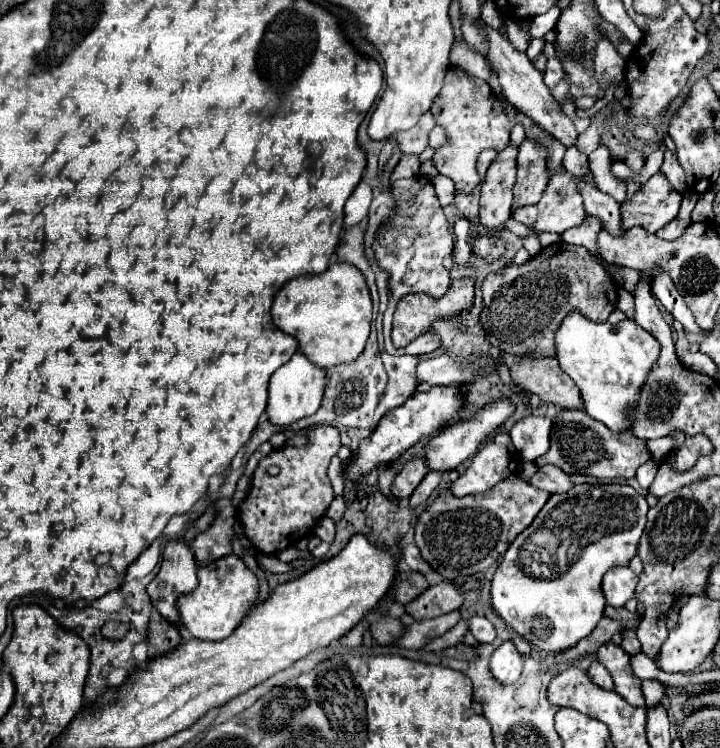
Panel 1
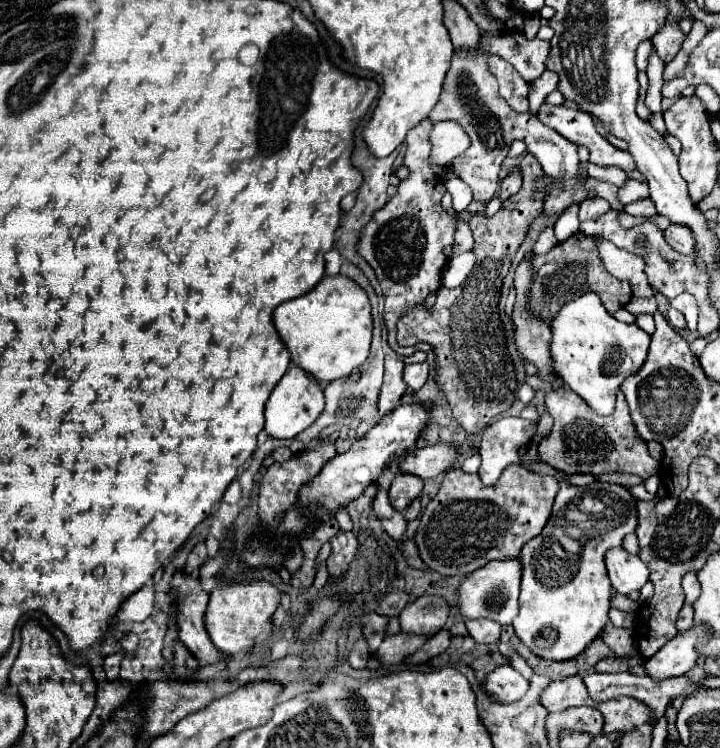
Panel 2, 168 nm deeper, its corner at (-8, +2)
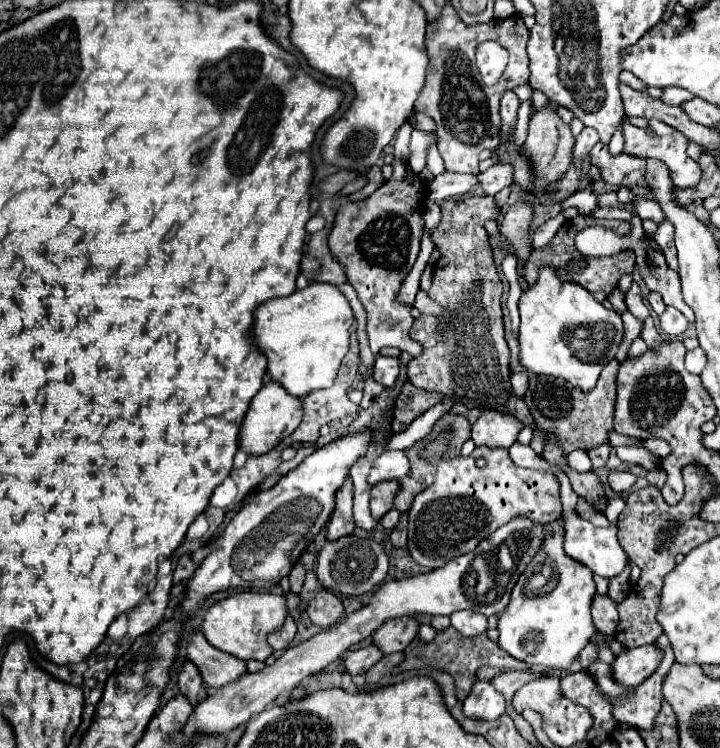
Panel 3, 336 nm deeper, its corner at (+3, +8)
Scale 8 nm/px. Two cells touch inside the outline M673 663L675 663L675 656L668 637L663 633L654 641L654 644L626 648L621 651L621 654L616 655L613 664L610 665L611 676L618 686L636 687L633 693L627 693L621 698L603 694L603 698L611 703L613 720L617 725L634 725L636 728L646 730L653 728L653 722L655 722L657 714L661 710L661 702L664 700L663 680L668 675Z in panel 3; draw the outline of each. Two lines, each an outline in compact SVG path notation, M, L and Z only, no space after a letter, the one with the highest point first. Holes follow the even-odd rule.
M662 633L654 644L662 652L662 658L657 669L648 679L645 679L645 682L639 684L633 693L627 693L621 698L603 694L603 698L611 703L613 720L617 725L634 725L636 728L646 730L653 728L653 722L664 700L663 680L675 663L674 653L665 634Z
M655 644L626 648L610 665L611 676L618 686L638 687L657 669L662 652Z

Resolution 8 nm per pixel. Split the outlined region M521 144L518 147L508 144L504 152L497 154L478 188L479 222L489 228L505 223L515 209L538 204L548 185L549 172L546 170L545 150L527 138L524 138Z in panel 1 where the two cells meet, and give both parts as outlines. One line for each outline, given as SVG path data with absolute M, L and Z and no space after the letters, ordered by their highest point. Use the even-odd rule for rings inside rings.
M527 138L521 144L517 147L517 178L513 188L512 212L538 204L549 180L545 150Z
M508 144L497 154L479 186L479 222L489 228L505 223L511 216L513 188L517 178L517 147Z

